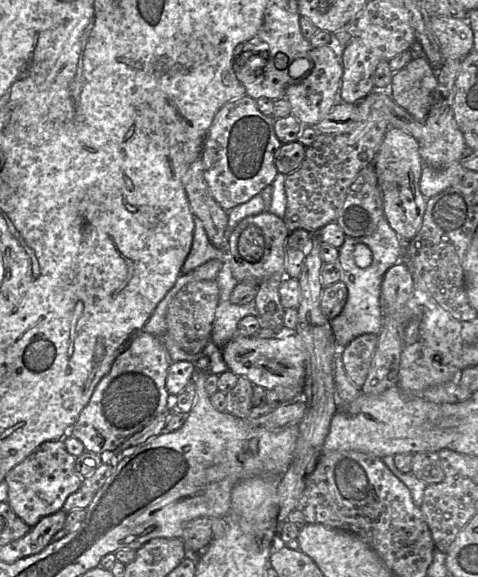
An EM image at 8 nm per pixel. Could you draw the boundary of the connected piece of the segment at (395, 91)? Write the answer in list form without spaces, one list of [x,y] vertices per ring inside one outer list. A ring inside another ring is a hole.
[[[415,56],[403,69],[394,73],[388,91],[395,103],[415,120],[424,121],[436,87],[436,71],[424,56]]]

